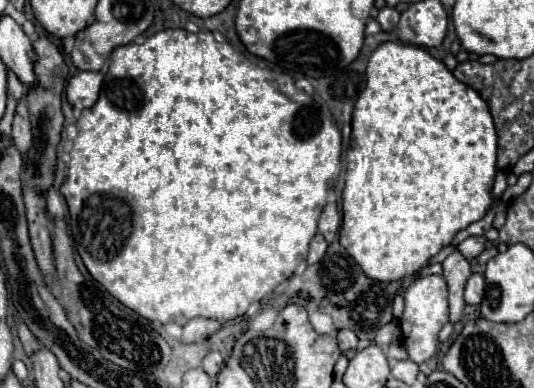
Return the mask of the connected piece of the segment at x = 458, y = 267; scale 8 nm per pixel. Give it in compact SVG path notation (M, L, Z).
M453 251L445 261L443 261L443 277L449 287L449 321L455 325L463 317L465 301L463 301L463 291L465 283L471 277L471 265L459 251Z

